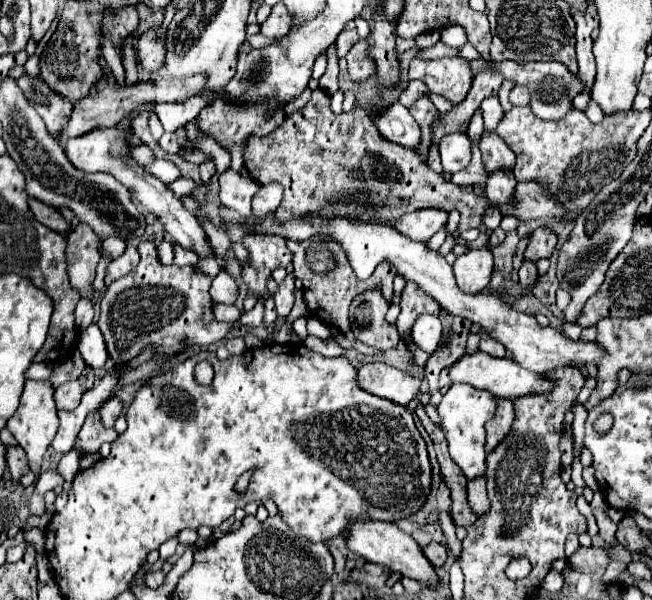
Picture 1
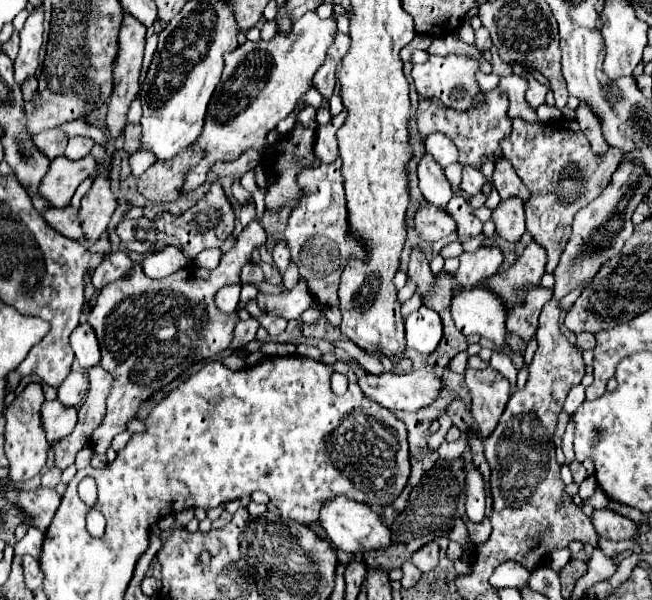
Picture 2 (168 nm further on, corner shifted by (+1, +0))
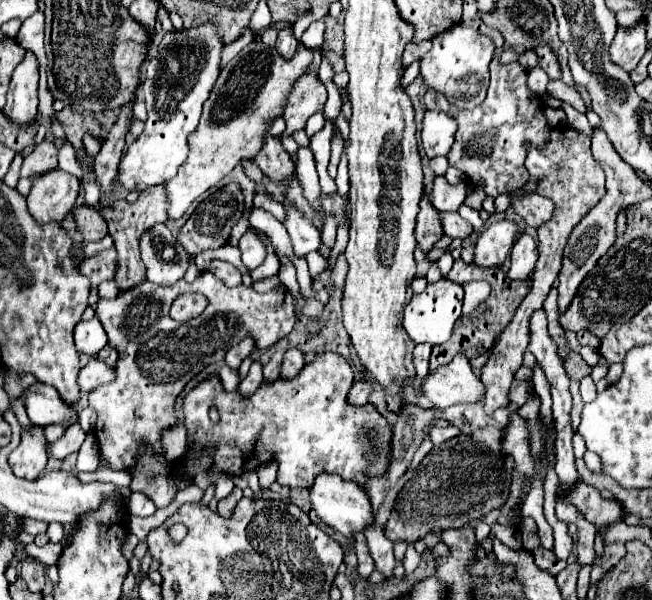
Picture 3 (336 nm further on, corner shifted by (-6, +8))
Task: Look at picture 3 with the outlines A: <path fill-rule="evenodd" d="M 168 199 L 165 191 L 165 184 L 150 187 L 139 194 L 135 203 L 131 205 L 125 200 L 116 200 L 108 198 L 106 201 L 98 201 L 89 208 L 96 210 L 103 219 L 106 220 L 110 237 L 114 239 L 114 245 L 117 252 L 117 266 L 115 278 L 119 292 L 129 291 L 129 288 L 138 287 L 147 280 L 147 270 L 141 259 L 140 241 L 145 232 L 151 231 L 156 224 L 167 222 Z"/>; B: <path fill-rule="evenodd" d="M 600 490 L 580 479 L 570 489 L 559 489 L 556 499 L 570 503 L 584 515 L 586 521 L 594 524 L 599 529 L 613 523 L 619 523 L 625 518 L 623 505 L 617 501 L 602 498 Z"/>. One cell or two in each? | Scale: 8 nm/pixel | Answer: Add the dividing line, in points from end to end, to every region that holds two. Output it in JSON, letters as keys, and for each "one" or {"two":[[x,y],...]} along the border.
{"A":"one","B":"one"}

